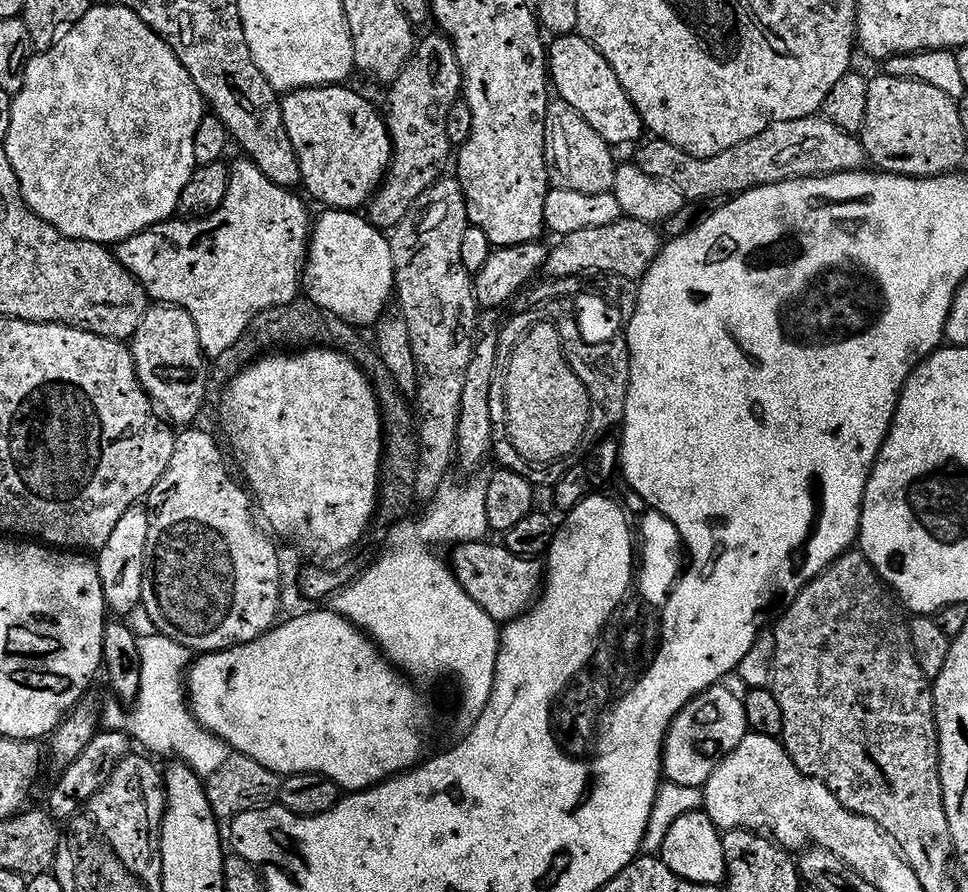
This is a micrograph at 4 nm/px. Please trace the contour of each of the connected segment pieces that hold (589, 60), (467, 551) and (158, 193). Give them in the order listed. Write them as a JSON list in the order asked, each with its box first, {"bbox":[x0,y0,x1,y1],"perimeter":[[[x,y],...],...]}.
[{"bbox":[548,34,645,144],"perimeter":[[[579,34],[555,37],[548,48],[548,67],[555,95],[574,106],[576,113],[604,139],[605,144],[632,144],[635,140],[645,139],[642,118],[628,101],[609,62],[590,41]]]},{"bbox":[450,542,545,622],"perimeter":[[[488,542],[461,544],[453,552],[456,553],[453,554],[452,560],[450,559],[450,567],[462,590],[466,590],[466,594],[470,594],[470,598],[474,598],[474,602],[478,602],[478,606],[482,606],[482,610],[486,610],[498,622],[520,619],[531,609],[541,594],[545,577],[545,563],[541,559],[510,555],[503,551],[496,552],[492,556],[492,548]]]},{"bbox":[2,6,206,246],"perimeter":[[[106,6],[106,8],[89,7],[87,11],[85,11],[84,15],[80,17],[78,23],[75,25],[74,31],[76,31],[76,33],[69,38],[68,45],[66,45],[57,56],[37,55],[35,58],[29,60],[28,75],[24,78],[22,90],[12,101],[10,134],[2,142],[2,151],[4,151],[10,158],[10,166],[14,166],[14,174],[20,183],[20,193],[22,194],[22,198],[26,202],[26,206],[31,210],[33,216],[36,217],[37,221],[44,223],[45,220],[50,227],[57,228],[57,230],[60,231],[68,240],[85,240],[88,244],[113,244],[113,246],[119,246],[129,240],[136,239],[137,236],[147,232],[149,228],[155,228],[156,225],[163,224],[177,215],[182,194],[186,190],[186,186],[190,186],[190,182],[194,179],[198,171],[196,155],[194,154],[194,138],[198,134],[198,126],[206,114],[206,101],[204,95],[202,95],[198,90],[194,78],[186,70],[186,66],[182,66],[182,62],[177,58],[176,52],[172,47],[170,47],[168,41],[159,36],[153,29],[148,28],[136,12],[132,12],[128,8],[113,6]]]}]

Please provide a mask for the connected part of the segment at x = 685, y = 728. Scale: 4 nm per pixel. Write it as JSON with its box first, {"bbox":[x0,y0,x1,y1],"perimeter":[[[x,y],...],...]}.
{"bbox":[664,684,749,789],"perimeter":[[[724,684],[701,692],[679,712],[668,728],[664,747],[665,777],[680,787],[703,789],[722,762],[738,748],[749,732],[745,703]]]}

